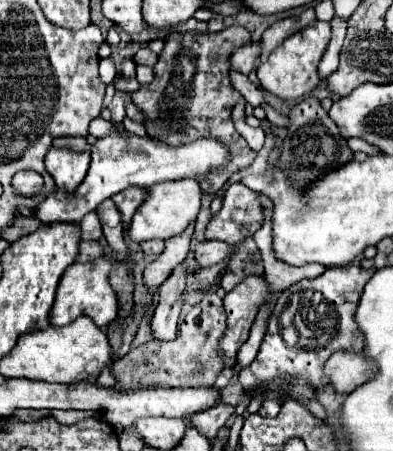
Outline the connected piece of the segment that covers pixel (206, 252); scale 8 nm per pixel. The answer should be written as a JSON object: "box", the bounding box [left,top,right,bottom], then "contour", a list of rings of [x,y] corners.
{"box":[194,240,232,266],"contour":[[[204,240],[204,242],[196,244],[194,256],[200,266],[214,266],[218,262],[224,262],[228,256],[232,256],[232,246],[220,242],[220,240],[212,240],[212,242]]]}

